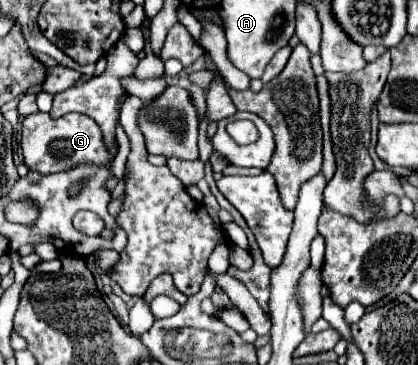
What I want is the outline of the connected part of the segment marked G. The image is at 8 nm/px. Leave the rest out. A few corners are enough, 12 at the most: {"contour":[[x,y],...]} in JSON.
{"contour":[[24,117],[26,167],[42,175],[112,153],[94,119]]}

